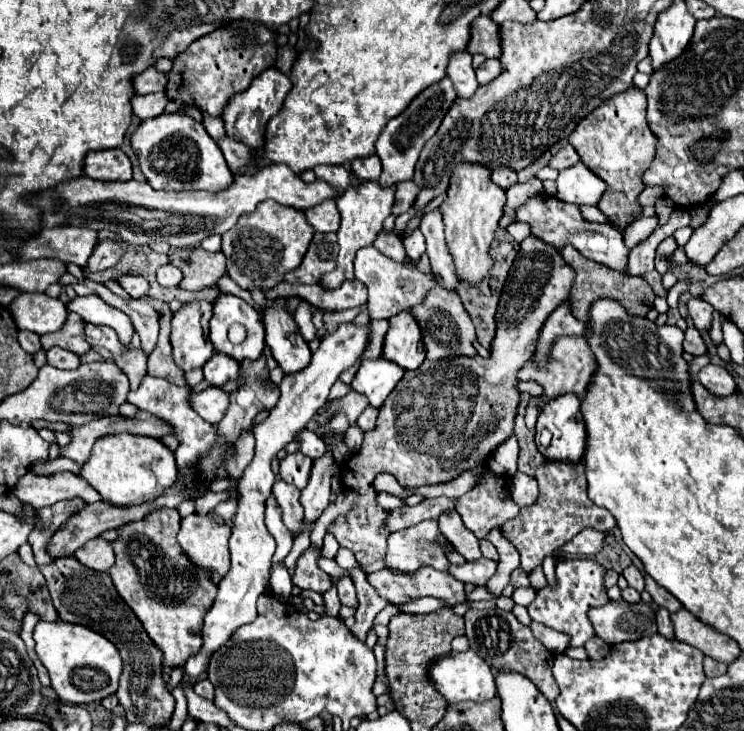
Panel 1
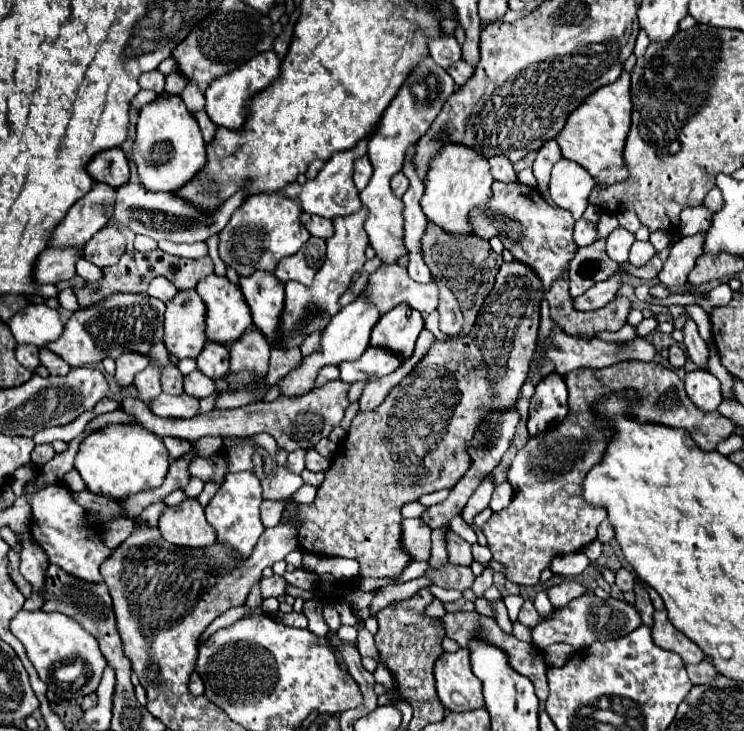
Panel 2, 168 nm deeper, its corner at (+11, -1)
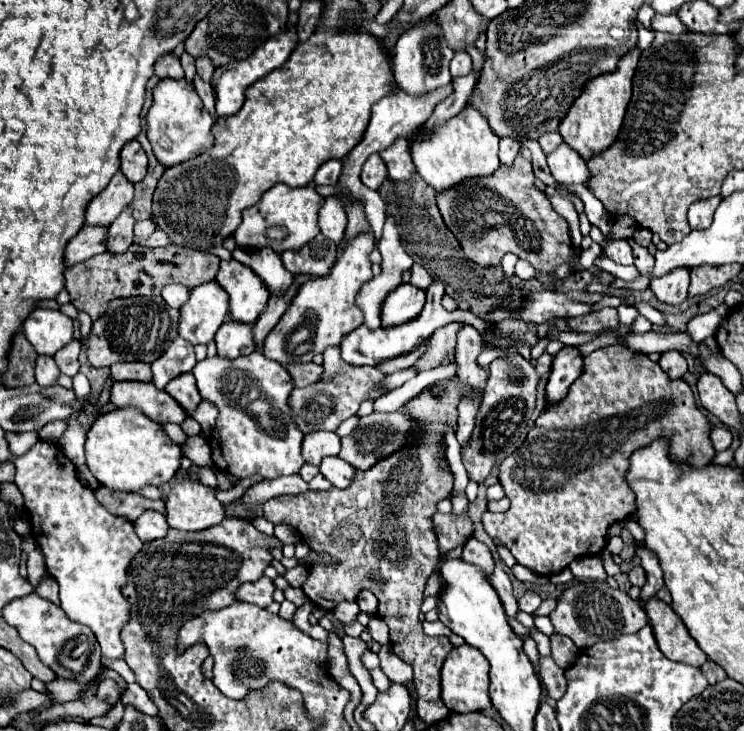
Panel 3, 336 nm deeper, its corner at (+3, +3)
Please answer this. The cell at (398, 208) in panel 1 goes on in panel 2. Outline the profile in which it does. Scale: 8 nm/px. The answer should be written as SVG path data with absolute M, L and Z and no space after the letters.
M398 172L398 174L394 174L394 176L392 176L392 180L390 180L390 186L392 186L394 194L402 198L402 196L404 196L404 192L408 190L408 178L406 178L402 172Z

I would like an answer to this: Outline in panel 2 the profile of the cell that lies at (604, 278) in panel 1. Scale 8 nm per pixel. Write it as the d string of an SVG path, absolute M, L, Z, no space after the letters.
M568 280L554 284L548 294L550 316L568 336L592 338L596 332L610 330L616 332L626 324L630 302L626 298L616 298L608 306L592 312L576 312L572 308L572 296L568 294Z

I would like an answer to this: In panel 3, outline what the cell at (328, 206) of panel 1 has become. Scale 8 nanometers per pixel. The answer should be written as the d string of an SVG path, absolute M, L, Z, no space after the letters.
M326 198L324 206L318 212L318 218L320 218L322 234L326 238L334 240L336 244L340 244L342 238L344 238L346 226L348 226L348 220L346 220L348 216L346 216L342 204L336 198Z

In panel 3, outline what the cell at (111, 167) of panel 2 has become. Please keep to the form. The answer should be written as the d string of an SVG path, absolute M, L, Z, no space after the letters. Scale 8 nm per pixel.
M130 140L122 152L120 152L120 172L130 180L130 182L140 182L146 176L148 168L148 158L138 140Z

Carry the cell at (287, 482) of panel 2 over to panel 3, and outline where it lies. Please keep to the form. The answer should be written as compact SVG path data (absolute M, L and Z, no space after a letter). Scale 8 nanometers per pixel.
M260 352L226 360L220 356L204 358L192 370L202 398L218 406L220 414L210 438L212 460L216 468L238 478L262 476L274 480L298 474L304 466L300 444L304 434L296 428L286 400L292 392L292 380L282 364L268 360Z

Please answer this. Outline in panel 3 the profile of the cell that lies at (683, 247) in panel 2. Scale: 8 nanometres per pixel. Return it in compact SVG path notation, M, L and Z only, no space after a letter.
M674 268L672 272L668 272L660 278L652 278L650 288L658 300L676 306L682 300L686 300L688 284L690 284L690 270L688 268Z

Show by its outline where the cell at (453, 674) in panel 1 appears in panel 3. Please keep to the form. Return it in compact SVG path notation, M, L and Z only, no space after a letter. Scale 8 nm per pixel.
M464 644L448 654L442 666L442 700L452 712L478 712L492 706L488 696L488 660L480 650Z

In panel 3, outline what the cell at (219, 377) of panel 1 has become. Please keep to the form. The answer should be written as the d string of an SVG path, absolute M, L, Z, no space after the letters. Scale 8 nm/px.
M224 322L216 332L216 348L218 356L234 360L238 356L246 356L254 352L254 338L248 324L240 322Z

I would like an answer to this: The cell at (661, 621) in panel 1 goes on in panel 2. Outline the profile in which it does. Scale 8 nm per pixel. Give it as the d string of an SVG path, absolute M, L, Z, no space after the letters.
M636 582L636 584L634 584L634 592L636 592L634 608L636 608L638 614L642 616L642 622L644 622L646 626L652 626L652 614L654 614L654 608L652 608L652 602L650 602L650 596L648 596L644 584Z

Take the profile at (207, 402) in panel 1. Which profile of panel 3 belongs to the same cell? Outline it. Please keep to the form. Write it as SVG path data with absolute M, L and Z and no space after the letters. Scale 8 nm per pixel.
M114 382L110 402L120 408L134 406L154 422L182 424L188 418L184 408L152 382Z

